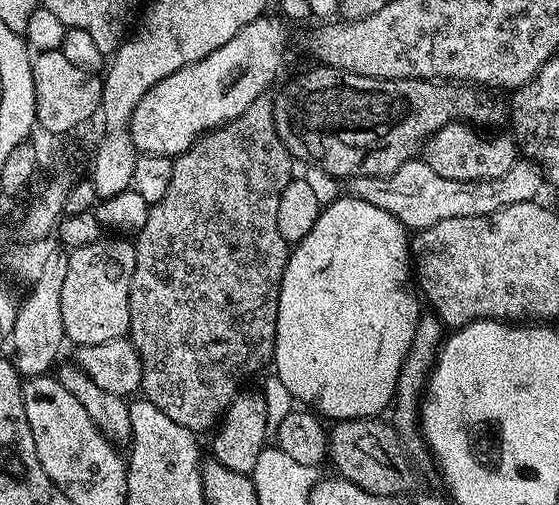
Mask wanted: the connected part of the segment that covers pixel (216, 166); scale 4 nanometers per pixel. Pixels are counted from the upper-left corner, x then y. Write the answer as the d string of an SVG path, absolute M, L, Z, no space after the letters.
M265 95L254 99L254 103L250 103L250 107L246 107L246 111L242 111L240 117L227 121L218 129L204 133L187 151L175 158L174 175L170 179L170 188L167 189L166 196L151 205L146 227L142 227L142 231L135 234L136 262L128 300L130 311L128 337L141 357L143 396L150 403L154 403L154 407L158 407L162 415L170 415L174 423L182 423L182 427L193 431L208 428L211 430L223 418L224 412L228 410L236 394L241 392L243 385L240 384L247 377L254 376L267 361L269 364L273 360L276 351L278 299L290 252L290 242L282 235L282 231L278 231L278 203L282 199L282 191L286 191L288 184L294 180L292 165L294 166L292 154L276 134L272 97Z

